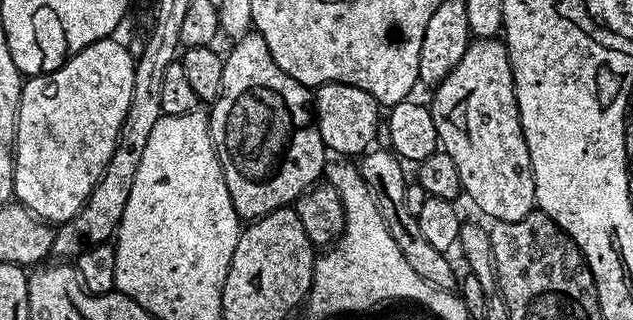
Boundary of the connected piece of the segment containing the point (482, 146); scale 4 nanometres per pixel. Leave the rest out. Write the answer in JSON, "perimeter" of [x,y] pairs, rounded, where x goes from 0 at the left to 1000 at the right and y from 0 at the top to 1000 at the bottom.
{"perimeter":[[[758,119],[744,128],[742,147],[727,175],[727,200],[708,225],[708,238],[692,269],[684,272],[686,309],[676,319],[682,375],[689,375],[689,413],[697,466],[720,509],[727,534],[731,609],[744,619],[780,694],[828,688],[845,653],[844,541],[837,509],[837,478],[831,428],[825,409],[825,378],[818,347],[818,316],[812,284],[812,228],[806,209],[806,169],[798,128],[787,119]]]}

